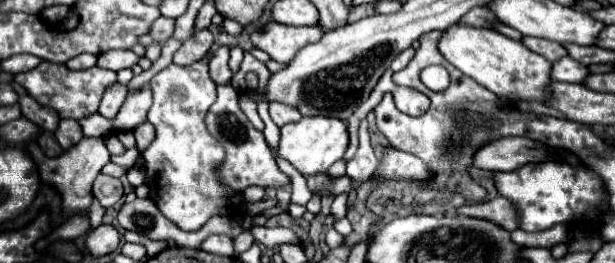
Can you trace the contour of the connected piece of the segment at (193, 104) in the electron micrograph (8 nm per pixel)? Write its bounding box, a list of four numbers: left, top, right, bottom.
[141,49,239,231]

